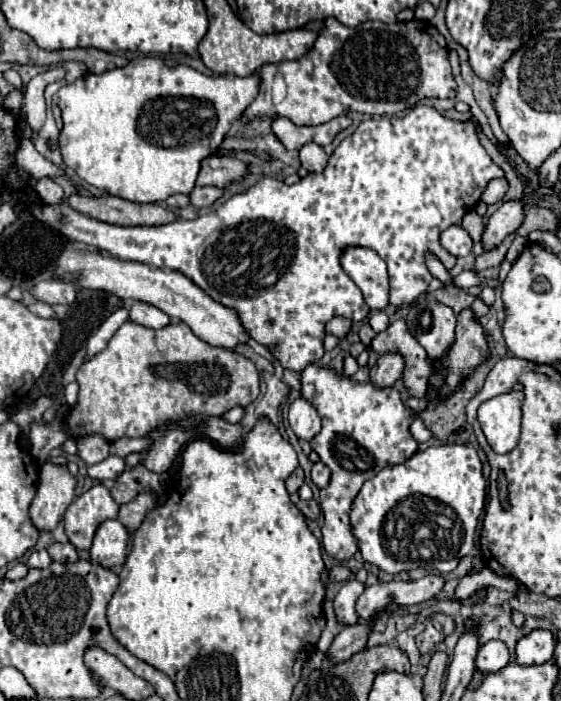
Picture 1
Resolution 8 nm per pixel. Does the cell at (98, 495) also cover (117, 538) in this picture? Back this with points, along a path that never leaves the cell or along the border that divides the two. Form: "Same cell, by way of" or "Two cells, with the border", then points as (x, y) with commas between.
Two cells, with the border (89, 551), (89, 548), (93, 543), (93, 538), (95, 537), (97, 528), (101, 525), (101, 522), (110, 519), (118, 519)

